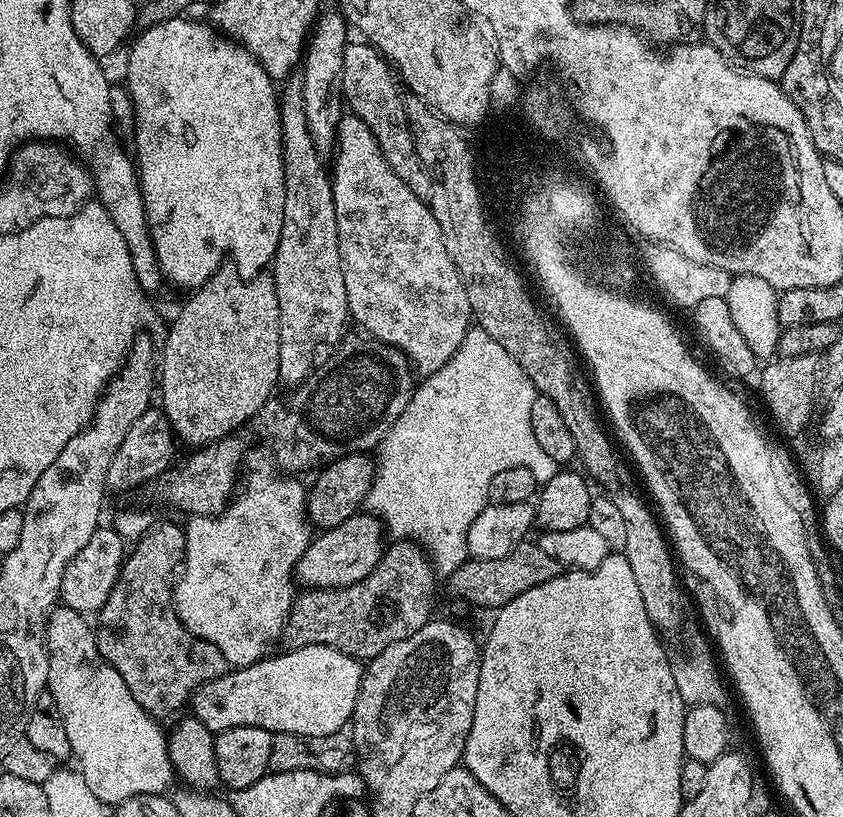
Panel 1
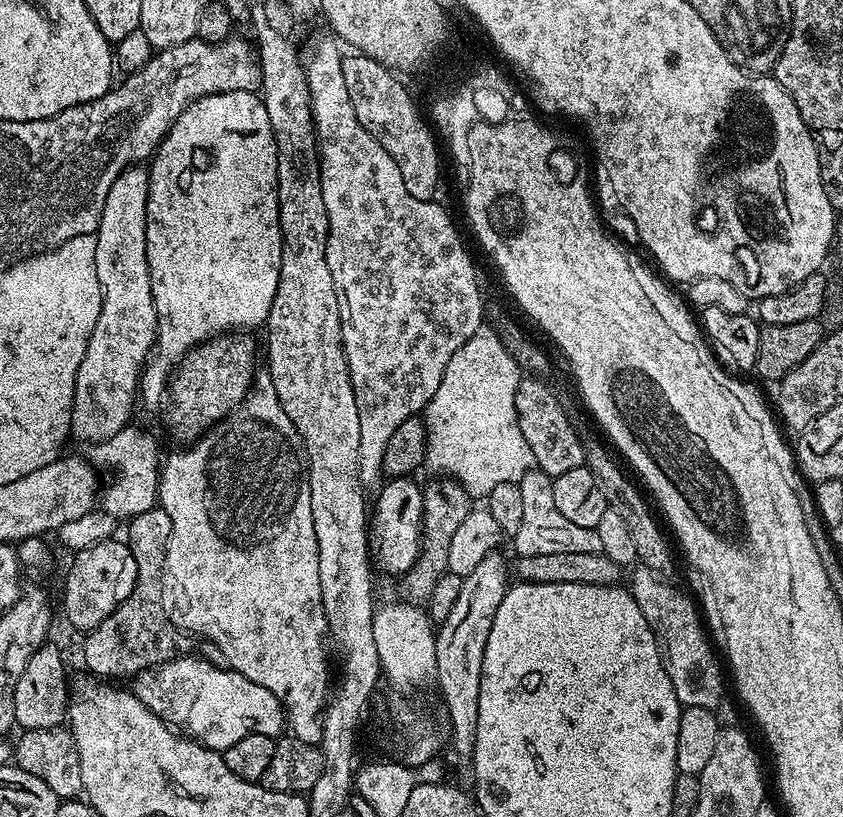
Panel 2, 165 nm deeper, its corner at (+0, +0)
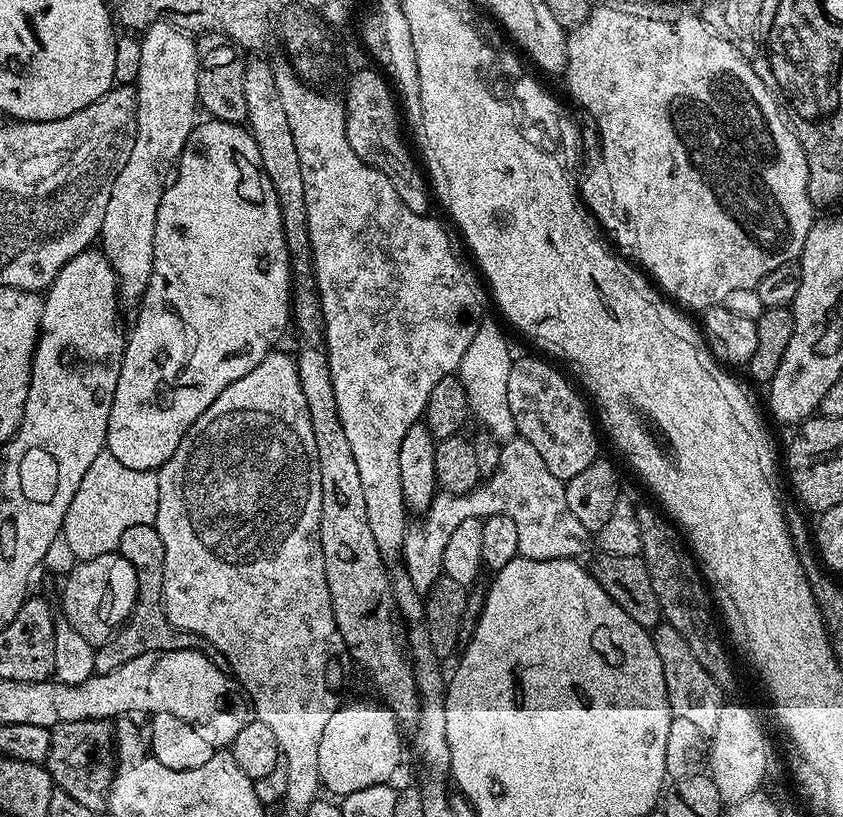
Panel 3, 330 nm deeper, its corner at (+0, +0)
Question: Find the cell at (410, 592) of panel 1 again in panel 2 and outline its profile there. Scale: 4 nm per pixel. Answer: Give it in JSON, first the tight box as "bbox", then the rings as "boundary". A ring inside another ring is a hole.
{"bbox":[399,474,474,606],"boundary":[[[447,474],[432,479],[436,480],[423,485],[424,509],[422,510],[420,557],[414,562],[411,570],[404,573],[399,581],[400,588],[404,591],[403,599],[407,603],[417,606],[427,605],[428,599],[433,593],[434,584],[448,571],[450,542],[453,540],[455,532],[458,531],[458,522],[463,522],[466,514],[474,511],[473,497],[468,495],[457,480]]]}

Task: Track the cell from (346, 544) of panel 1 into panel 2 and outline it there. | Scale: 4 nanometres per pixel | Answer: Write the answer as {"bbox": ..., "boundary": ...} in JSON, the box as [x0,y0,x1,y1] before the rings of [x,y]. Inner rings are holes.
{"bbox":[368,478,424,578],"boundary":[[[392,478],[379,489],[376,496],[376,509],[370,512],[368,542],[370,556],[395,578],[403,577],[411,570],[420,557],[420,538],[422,536],[422,510],[424,509],[424,490],[412,478]]]}

